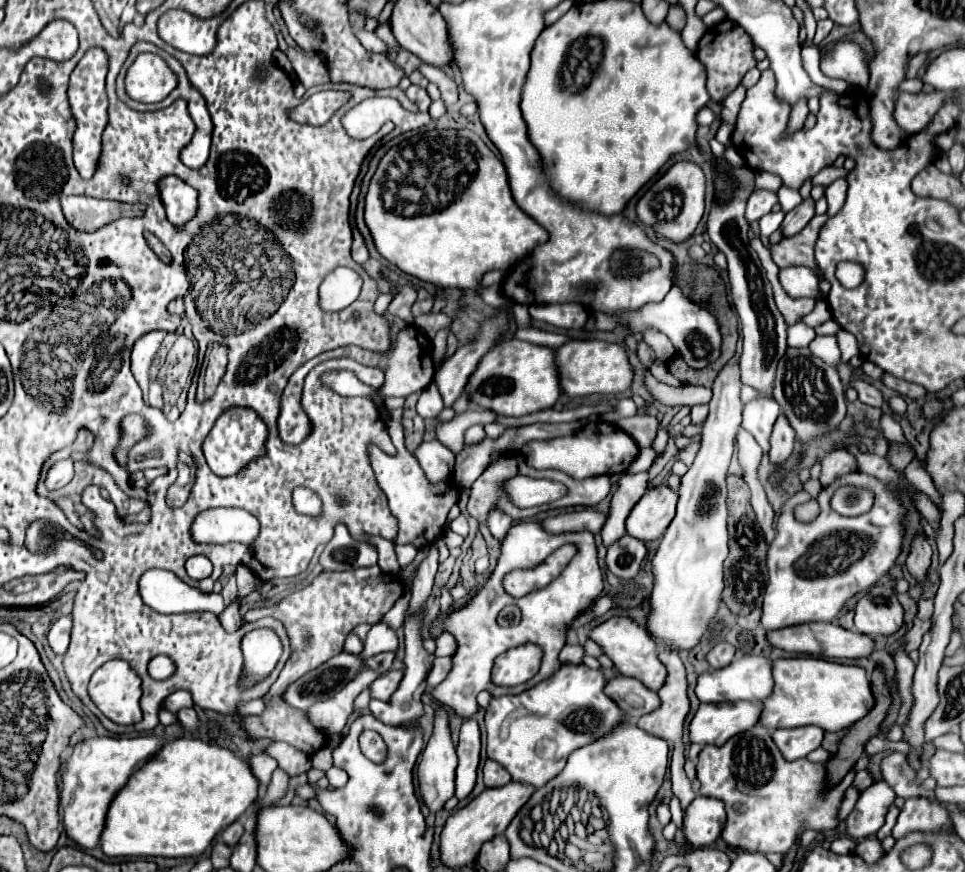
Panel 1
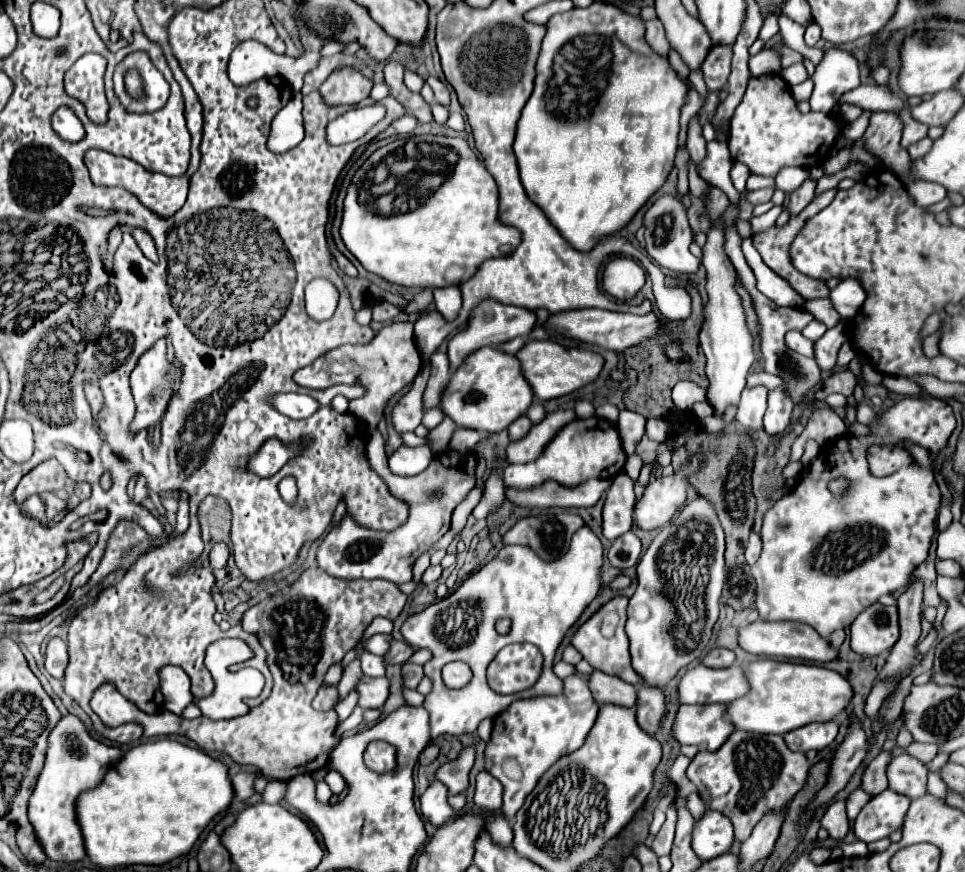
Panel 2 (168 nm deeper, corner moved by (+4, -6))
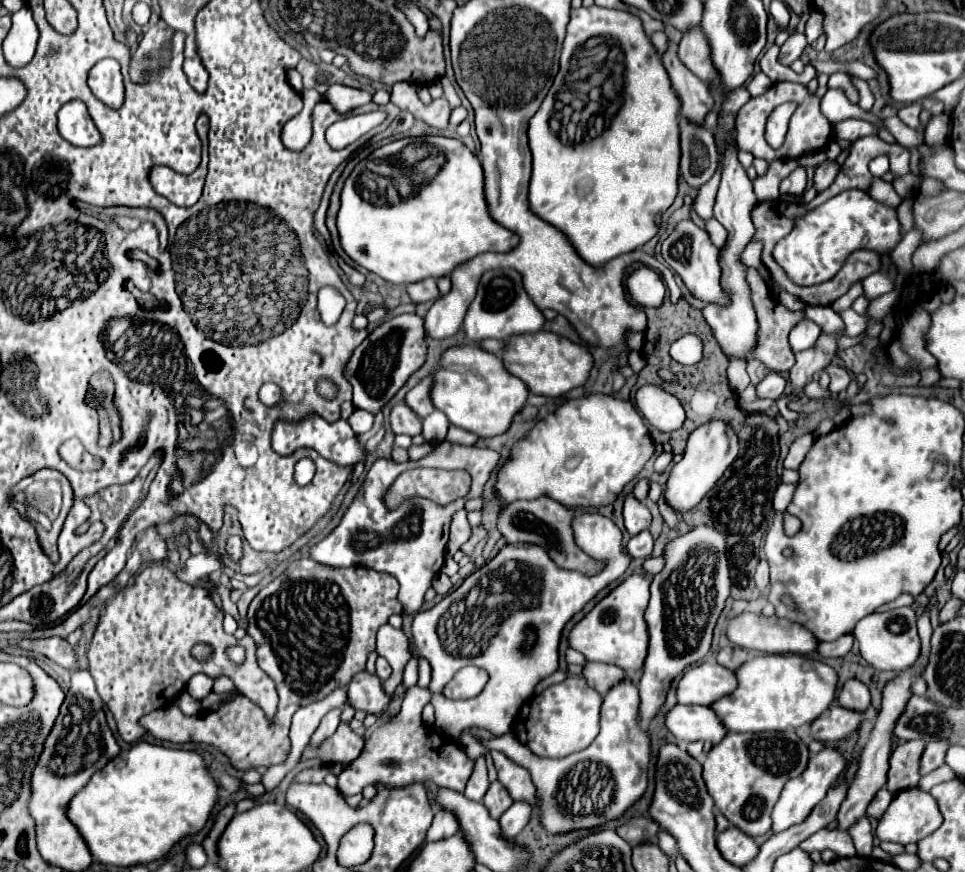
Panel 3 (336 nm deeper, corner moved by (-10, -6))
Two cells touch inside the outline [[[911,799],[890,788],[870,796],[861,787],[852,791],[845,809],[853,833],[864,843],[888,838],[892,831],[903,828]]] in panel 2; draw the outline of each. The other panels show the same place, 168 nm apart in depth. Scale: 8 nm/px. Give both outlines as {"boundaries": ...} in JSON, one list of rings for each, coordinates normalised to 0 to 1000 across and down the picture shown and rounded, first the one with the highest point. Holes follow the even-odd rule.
{"boundaries":[[[[889,903],[889,905],[886,905],[879,912],[876,919],[876,928],[880,939],[880,945],[884,945],[888,935],[891,933],[892,925],[895,925],[895,923],[902,919],[902,915],[903,913],[899,912],[897,907],[893,906],[892,903]]],[[[922,904],[903,913],[884,942],[882,948],[885,958],[895,967],[920,961],[924,953],[936,950],[943,921],[944,916]]]]}

